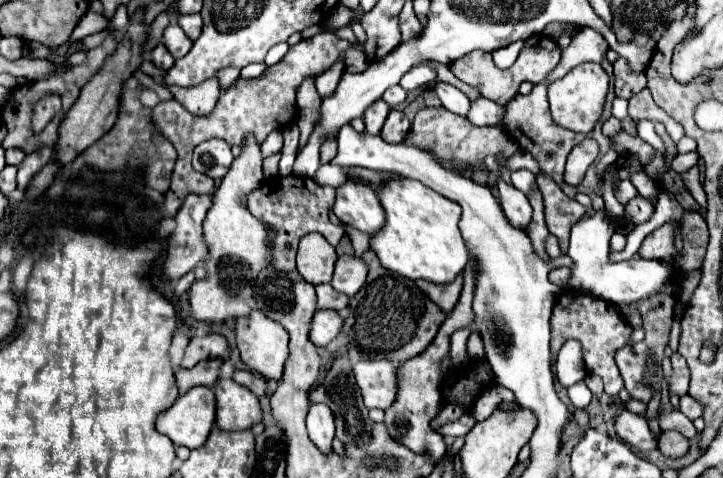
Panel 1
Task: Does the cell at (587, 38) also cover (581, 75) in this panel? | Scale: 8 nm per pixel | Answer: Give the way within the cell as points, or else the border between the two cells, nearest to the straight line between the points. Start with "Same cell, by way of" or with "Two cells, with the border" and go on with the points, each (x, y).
Two cells, with the border (548, 81), (566, 77), (566, 74), (569, 74), (580, 64), (599, 64), (611, 80), (604, 108)

